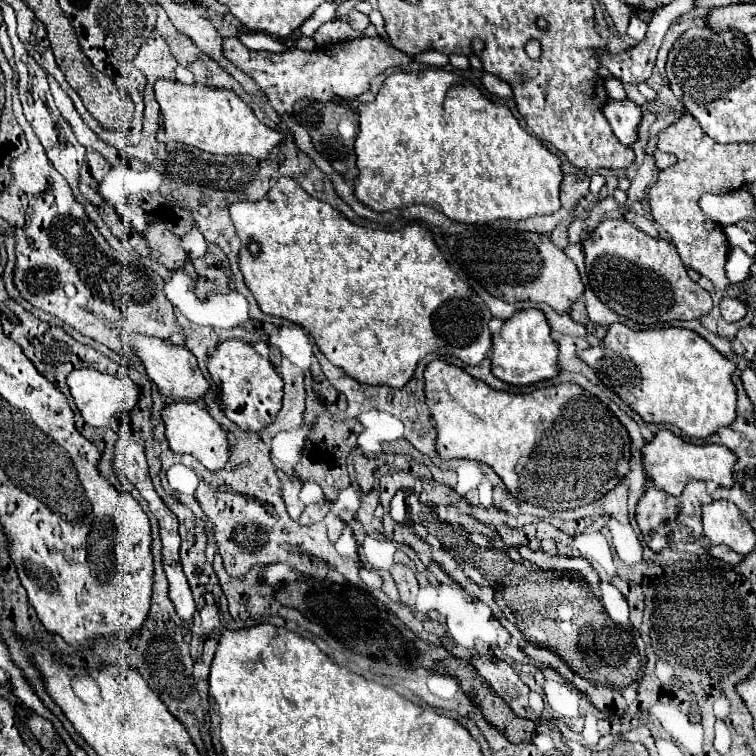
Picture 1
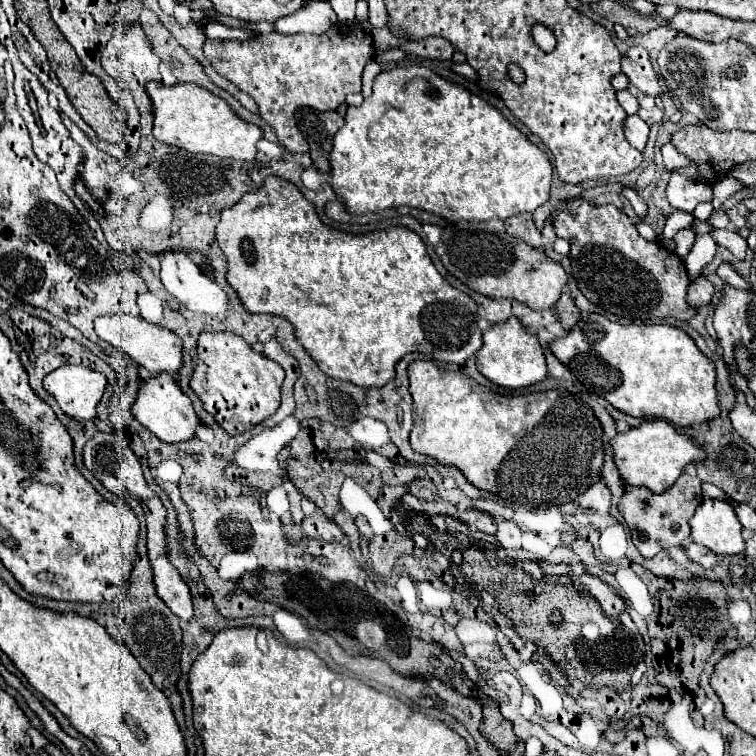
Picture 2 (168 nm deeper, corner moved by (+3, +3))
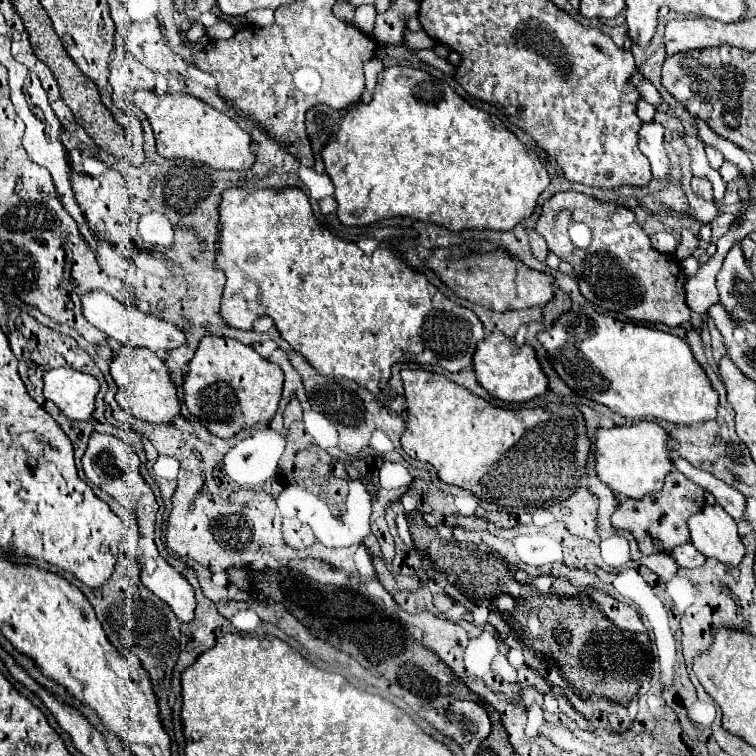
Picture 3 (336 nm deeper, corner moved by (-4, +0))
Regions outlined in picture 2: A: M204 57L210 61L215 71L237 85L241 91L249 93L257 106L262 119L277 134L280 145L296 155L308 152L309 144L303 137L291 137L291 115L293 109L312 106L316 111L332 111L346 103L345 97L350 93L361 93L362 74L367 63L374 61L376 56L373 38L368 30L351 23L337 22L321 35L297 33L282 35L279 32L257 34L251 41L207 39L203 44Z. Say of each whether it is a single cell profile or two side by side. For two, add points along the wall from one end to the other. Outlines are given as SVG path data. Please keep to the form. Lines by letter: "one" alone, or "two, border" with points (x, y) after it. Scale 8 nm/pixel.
A: one

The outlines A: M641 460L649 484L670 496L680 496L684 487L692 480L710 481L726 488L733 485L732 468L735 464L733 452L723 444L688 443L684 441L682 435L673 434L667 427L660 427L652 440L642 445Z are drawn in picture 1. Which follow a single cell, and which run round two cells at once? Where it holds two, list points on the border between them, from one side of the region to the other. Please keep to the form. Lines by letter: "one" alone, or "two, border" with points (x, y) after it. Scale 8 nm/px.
A: one

